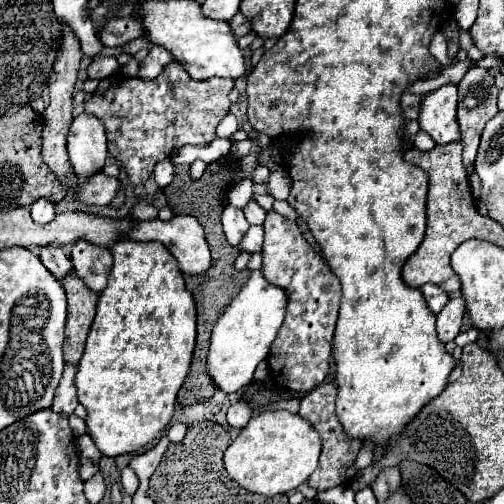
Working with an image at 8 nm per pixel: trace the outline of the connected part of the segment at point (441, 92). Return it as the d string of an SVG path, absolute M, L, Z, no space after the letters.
M454 84L442 86L436 92L430 92L422 100L420 110L420 128L426 130L436 144L450 144L460 140L460 128L456 118L458 90Z

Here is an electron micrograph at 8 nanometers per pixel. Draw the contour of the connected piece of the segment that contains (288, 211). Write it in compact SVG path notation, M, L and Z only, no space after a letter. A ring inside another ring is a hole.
M274 200L272 210L278 212L278 214L282 214L282 216L286 216L286 218L290 218L290 220L294 220L294 222L298 220L298 212L288 202L284 202L284 200Z

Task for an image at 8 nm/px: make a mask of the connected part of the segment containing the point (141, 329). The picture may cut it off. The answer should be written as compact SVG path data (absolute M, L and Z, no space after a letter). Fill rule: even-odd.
M118 240L112 246L112 256L114 266L108 276L108 284L100 294L98 312L74 380L78 402L86 408L88 434L104 456L136 452L170 424L176 408L176 394L188 374L196 340L194 298L186 290L182 272L168 250L158 242Z

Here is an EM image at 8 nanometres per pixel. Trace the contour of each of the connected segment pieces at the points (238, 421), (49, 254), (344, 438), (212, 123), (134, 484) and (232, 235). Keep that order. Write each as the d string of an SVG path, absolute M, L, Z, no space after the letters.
M238 400L236 404L232 404L226 414L226 420L232 428L244 428L250 418L252 418L252 406L246 400Z
M42 246L38 256L40 256L42 264L44 264L58 280L64 280L64 276L72 270L72 262L70 262L68 256L64 254L64 250L58 248L58 246Z
M320 384L318 388L314 388L312 392L308 392L304 398L302 398L302 404L300 404L300 416L306 418L314 428L316 432L320 434L322 438L322 454L320 454L320 464L318 468L314 470L314 474L310 476L308 484L316 490L326 490L326 488L336 488L336 486L346 486L350 482L348 474L354 466L354 460L362 448L362 440L356 440L356 438L350 438L338 416L336 416L336 406L334 406L334 400L336 400L336 386L334 384Z
M170 62L162 70L162 74L154 80L138 80L137 77L126 78L120 84L108 88L106 92L92 94L90 100L86 102L86 112L98 116L104 122L106 136L108 136L108 152L118 162L124 164L132 184L142 184L152 174L154 164L158 164L160 160L172 158L176 154L176 150L180 150L182 146L186 146L186 144L202 146L202 144L212 142L212 138L216 136L214 130L216 130L218 122L228 114L228 108L230 108L228 92L232 90L232 86L234 86L234 80L226 80L226 78L210 78L210 80L196 82L188 76L188 72L182 68L182 64Z
M124 468L122 470L122 486L124 486L124 490L126 490L126 494L134 494L136 492L136 488L138 488L138 476L136 476L136 472L132 470L132 468Z
M228 204L224 208L224 212L222 212L222 226L224 226L224 234L226 234L228 242L232 246L238 246L238 242L242 240L242 236L246 234L250 224L246 222L246 218L244 218L240 208L234 208L234 206Z

